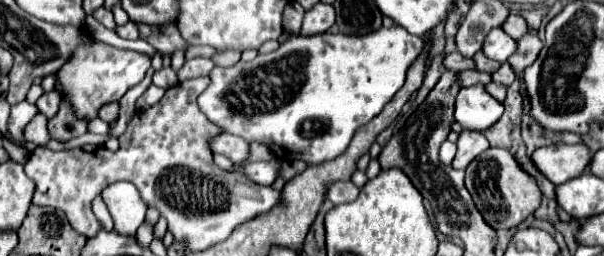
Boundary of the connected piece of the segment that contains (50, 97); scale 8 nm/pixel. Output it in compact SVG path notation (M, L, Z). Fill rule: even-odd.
M51 90L51 92L43 92L41 98L37 100L37 108L49 118L49 116L55 116L57 108L59 108L59 102L61 102L61 96L57 90Z

